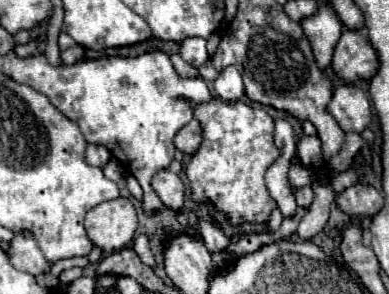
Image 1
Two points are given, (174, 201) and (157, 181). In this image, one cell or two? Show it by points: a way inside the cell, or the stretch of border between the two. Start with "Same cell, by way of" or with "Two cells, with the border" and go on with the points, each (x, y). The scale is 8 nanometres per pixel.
Same cell, by way of (166, 193)

